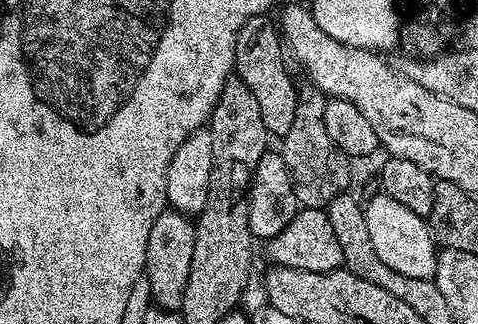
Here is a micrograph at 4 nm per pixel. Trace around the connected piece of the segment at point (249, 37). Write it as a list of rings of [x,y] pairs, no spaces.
[[[259,16],[242,25],[236,36],[234,70],[237,77],[248,84],[248,88],[252,88],[252,96],[256,96],[256,104],[260,104],[260,117],[264,119],[267,135],[281,136],[288,132],[288,128],[292,128],[292,120],[296,120],[300,95],[294,87],[294,78],[286,67],[287,55],[284,53],[279,27],[275,23],[273,26],[268,19],[269,17]]]

